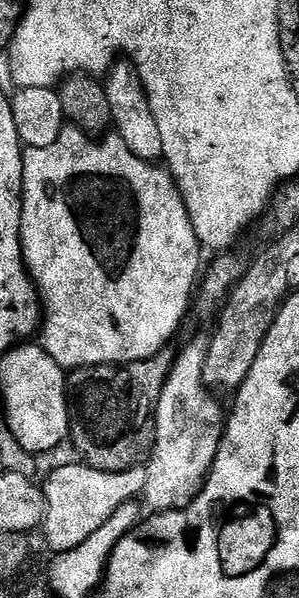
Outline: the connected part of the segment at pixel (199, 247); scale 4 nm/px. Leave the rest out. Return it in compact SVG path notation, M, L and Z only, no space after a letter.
M77 128L63 129L62 135L53 144L48 144L48 148L27 149L22 155L22 163L22 259L26 262L26 269L29 270L34 285L38 287L38 297L42 299L44 313L40 327L40 344L48 352L48 356L52 356L58 366L69 372L79 366L139 362L167 349L171 345L170 337L181 328L182 321L186 318L186 309L189 306L191 309L196 283L204 266L204 247L192 228L188 208L169 169L165 165L146 162L136 156L136 152L132 152L132 148L128 148L128 144L124 144L117 133L107 133L99 140Z

